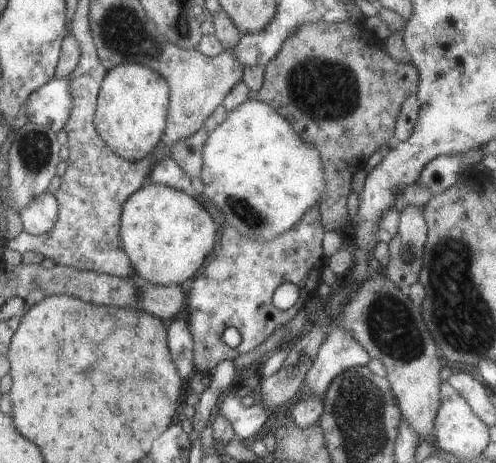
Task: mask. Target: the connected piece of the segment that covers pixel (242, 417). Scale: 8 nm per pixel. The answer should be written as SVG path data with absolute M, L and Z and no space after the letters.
M229 393L225 397L219 408L219 413L229 421L236 437L245 442L248 442L248 439L267 423L271 412L267 407L263 407L263 403L260 401L246 407L241 403L241 399L236 398L233 393Z

